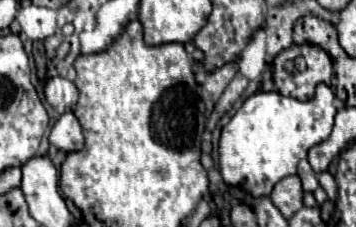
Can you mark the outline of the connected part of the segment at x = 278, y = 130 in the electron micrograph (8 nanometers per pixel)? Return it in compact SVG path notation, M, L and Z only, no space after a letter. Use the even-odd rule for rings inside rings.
M317 85L317 93L309 101L297 101L293 97L285 97L279 91L257 91L255 95L247 97L241 109L231 117L231 121L221 131L219 141L219 171L223 175L223 181L227 185L241 185L245 191L249 191L253 197L269 195L273 185L281 181L283 177L297 173L297 163L305 153L311 149L311 145L317 145L325 141L333 129L333 117L337 113L333 105L335 93L329 85Z

